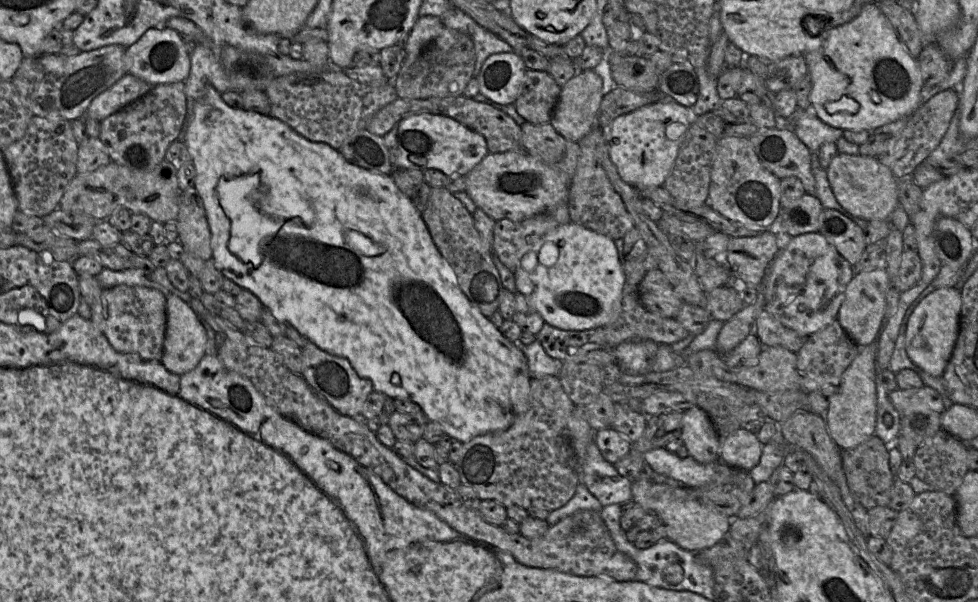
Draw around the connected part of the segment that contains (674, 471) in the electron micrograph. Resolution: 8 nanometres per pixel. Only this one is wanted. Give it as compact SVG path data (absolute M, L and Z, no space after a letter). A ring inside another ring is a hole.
M664 447L649 450L643 455L644 461L656 474L665 475L691 488L699 488L706 484L721 461L718 458L713 462L700 463L690 455L679 458Z

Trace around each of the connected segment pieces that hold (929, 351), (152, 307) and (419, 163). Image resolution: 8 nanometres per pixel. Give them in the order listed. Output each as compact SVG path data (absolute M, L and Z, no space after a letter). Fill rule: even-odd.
M956 287L940 288L926 296L911 313L905 335L911 361L934 377L941 377L951 358L960 325L961 293Z
M89 274L79 275L78 281L81 298L91 309L90 321L116 351L136 354L149 361L161 361L166 330L166 297L162 293L141 286L104 288Z
M434 114L411 115L400 121L397 126L396 147L398 158L393 166L394 170L419 169L426 171L435 169L449 178L467 175L489 153L484 136L448 116Z

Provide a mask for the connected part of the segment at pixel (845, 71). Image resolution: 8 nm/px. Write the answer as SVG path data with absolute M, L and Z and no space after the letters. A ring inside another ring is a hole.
M878 4L864 5L853 20L827 31L815 65L808 67L808 74L812 80L811 111L822 122L842 130L873 131L896 120L909 118L922 104L923 85L918 62L906 50Z

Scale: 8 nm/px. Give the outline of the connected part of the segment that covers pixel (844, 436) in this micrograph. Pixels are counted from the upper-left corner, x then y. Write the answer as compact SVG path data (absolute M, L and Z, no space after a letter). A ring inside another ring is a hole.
M873 343L860 349L858 355L843 373L838 391L829 398L824 420L832 440L841 451L854 448L875 435L876 377L876 345Z

